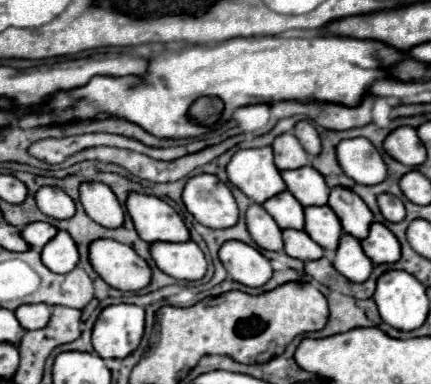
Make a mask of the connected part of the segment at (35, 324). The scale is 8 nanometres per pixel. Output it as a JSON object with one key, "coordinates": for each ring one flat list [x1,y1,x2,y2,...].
{"coordinates":[[24,304,16,310,16,318,24,330,40,330,50,322,50,312,48,304]]}

